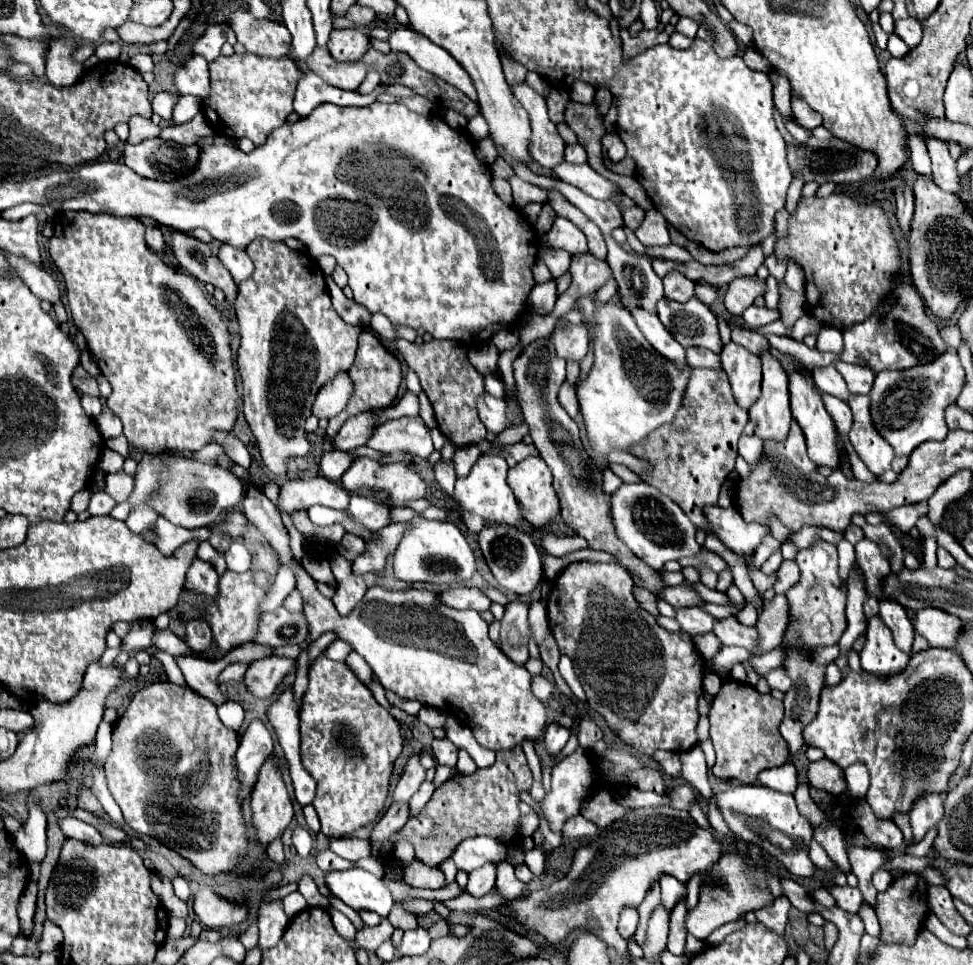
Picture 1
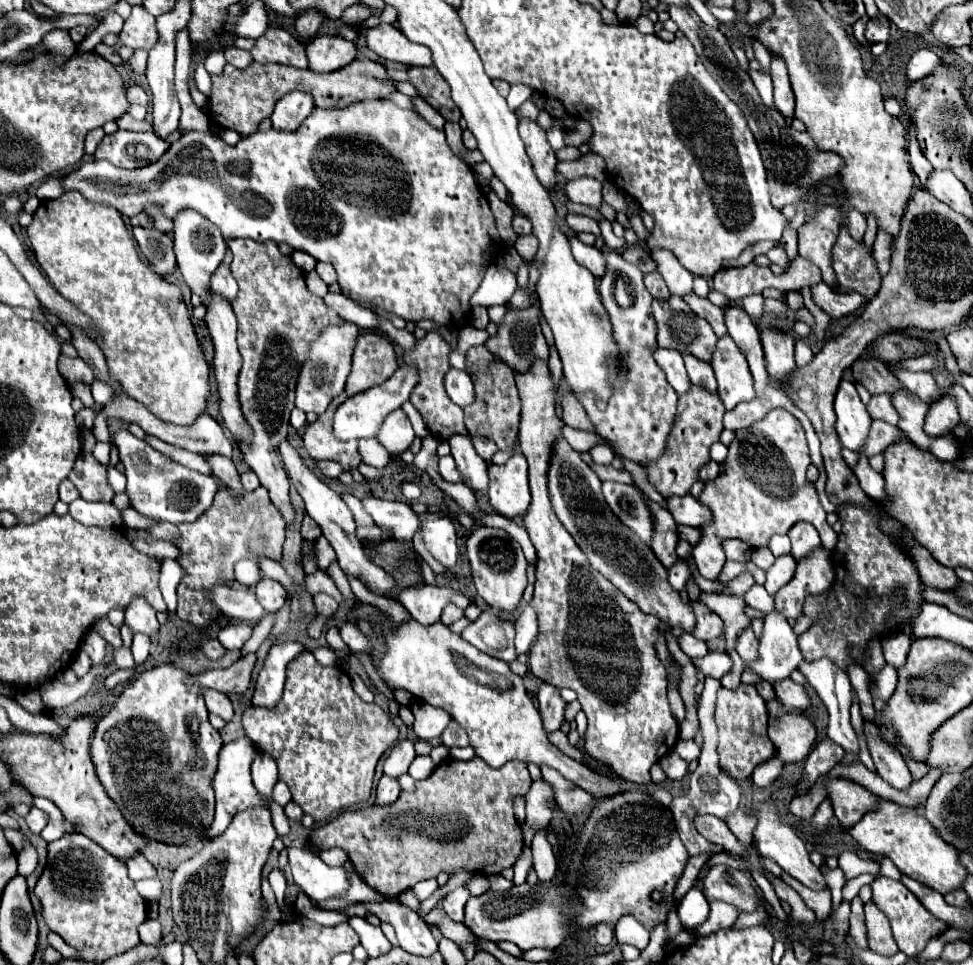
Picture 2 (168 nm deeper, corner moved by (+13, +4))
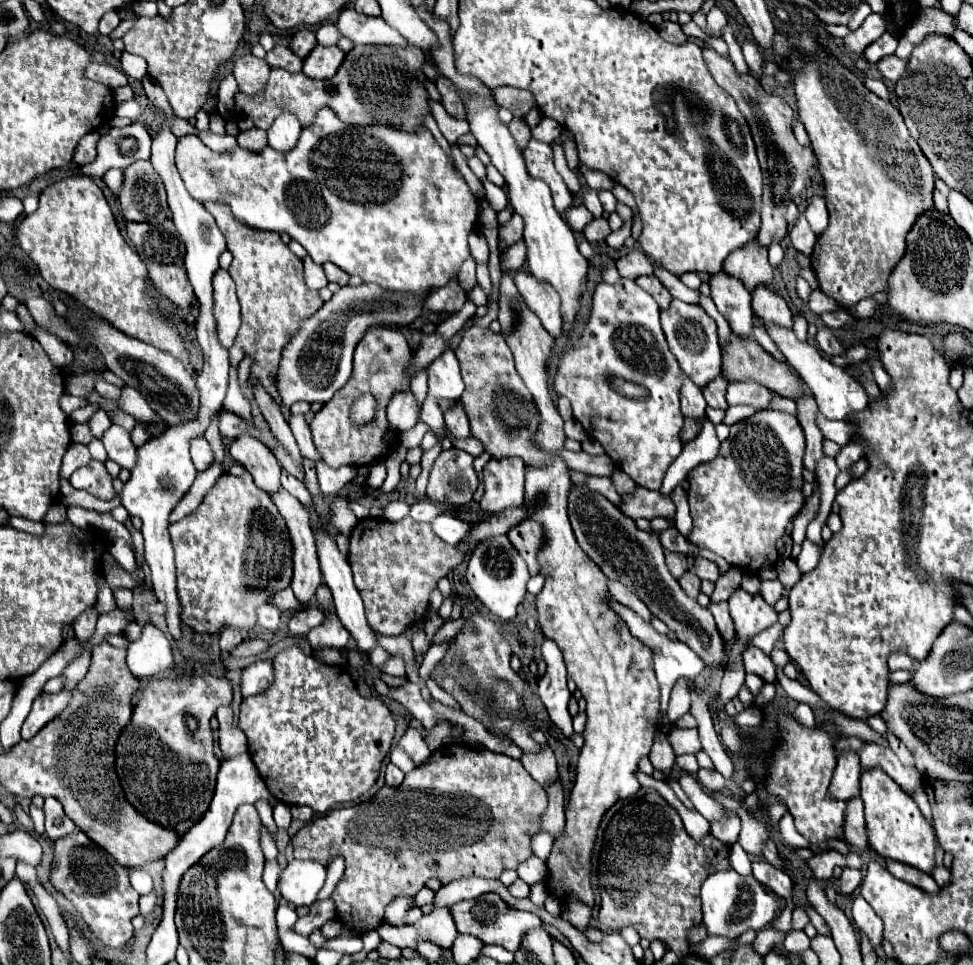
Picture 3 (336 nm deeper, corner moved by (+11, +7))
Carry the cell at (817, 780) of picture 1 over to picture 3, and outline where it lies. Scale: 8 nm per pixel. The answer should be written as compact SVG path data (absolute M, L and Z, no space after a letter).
M860 797L846 801L846 819L844 819L844 837L848 843L858 849L866 849L866 827L864 827L864 805Z

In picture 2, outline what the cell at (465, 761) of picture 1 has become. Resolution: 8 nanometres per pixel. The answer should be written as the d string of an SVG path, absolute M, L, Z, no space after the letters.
M452 720L452 722L446 726L446 730L442 732L442 740L444 740L444 746L446 746L446 748L468 746L468 744L470 744L466 730L464 730L456 720Z

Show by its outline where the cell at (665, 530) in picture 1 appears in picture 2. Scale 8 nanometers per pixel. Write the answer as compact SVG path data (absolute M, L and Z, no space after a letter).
M604 482L602 492L604 492L608 506L622 522L638 520L634 524L630 524L630 522L624 522L624 524L630 530L634 530L646 544L650 544L654 528L652 528L652 516L650 516L650 510L642 498L642 492L632 484L618 484L618 482Z

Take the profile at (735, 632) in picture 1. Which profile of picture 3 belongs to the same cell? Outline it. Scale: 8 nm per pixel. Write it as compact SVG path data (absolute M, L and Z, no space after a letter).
M748 647L746 649L746 653L744 653L744 667L746 667L748 673L760 675L768 683L772 683L776 679L776 671L774 671L772 659L758 647Z

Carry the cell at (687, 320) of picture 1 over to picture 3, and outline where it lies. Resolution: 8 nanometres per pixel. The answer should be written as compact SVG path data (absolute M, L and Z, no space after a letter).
M672 299L670 307L660 313L660 323L668 341L670 351L678 359L678 365L682 371L698 385L706 385L706 381L712 381L722 373L722 355L716 335L716 323L704 309L698 309L698 305L686 305L684 301Z

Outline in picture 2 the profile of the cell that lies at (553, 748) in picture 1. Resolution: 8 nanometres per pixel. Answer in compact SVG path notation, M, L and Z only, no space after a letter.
M542 684L538 688L536 698L538 698L538 710L544 722L544 730L546 732L558 730L564 722L564 708L566 708L566 702L560 696L560 690L550 684Z

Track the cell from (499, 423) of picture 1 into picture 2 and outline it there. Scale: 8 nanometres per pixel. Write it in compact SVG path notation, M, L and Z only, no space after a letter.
M450 368L444 376L444 388L446 388L448 396L452 398L452 402L462 408L474 402L474 384L472 384L470 376L462 370Z

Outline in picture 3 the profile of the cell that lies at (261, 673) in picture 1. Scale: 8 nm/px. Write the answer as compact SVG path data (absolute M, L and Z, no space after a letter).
M192 675L178 679L150 679L142 689L138 703L132 707L132 719L122 729L116 741L116 773L128 803L142 813L148 821L174 829L182 837L190 827L194 827L212 801L218 773L218 757L214 755L214 735L210 729L210 719L216 709L224 703L232 703L232 683L226 677Z

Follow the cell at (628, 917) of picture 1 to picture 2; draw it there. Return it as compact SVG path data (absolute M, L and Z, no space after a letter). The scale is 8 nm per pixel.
M598 924L596 926L596 942L598 942L598 946L610 946L612 938L614 938L612 924Z

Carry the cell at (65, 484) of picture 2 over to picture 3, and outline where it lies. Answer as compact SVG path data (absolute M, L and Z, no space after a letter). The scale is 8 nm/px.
M80 443L70 445L70 449L68 449L64 455L62 467L60 467L60 477L70 479L70 475L72 475L76 469L87 465L90 460L91 455L86 445L80 445Z

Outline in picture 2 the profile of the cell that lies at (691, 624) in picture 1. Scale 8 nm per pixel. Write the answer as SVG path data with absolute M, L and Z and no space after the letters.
M694 602L692 604L692 610L696 614L696 630L694 630L694 636L700 638L700 640L714 640L722 634L722 620L718 614L714 614L712 610L708 610L706 604L700 604L700 602Z

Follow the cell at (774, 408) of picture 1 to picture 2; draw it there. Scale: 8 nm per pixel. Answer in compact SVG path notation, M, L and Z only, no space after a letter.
M740 304L724 308L724 322L728 324L728 334L732 336L732 340L742 350L742 354L750 364L750 372L756 384L756 394L762 396L764 388L768 386L768 370L764 364L764 350L756 324L750 320L750 316L744 312Z

